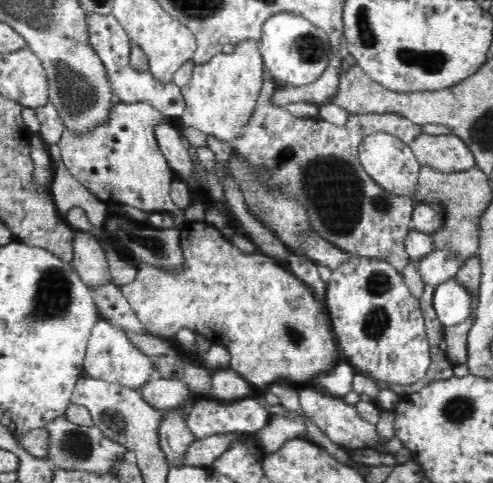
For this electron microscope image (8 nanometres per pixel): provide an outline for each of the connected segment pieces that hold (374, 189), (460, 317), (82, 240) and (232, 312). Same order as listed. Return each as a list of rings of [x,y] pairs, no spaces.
[[[265,67],[265,80],[257,100],[255,112],[243,129],[241,136],[229,141],[235,152],[251,165],[255,182],[260,192],[270,192],[271,196],[282,196],[283,200],[298,201],[304,208],[310,228],[324,241],[329,242],[352,257],[379,258],[389,261],[390,265],[402,273],[411,260],[405,251],[404,241],[413,230],[413,210],[416,204],[409,195],[398,196],[382,188],[362,168],[359,161],[359,146],[369,134],[386,131],[408,145],[422,134],[422,127],[399,114],[364,113],[351,114],[344,126],[317,118],[296,118],[285,106],[271,103],[271,96],[278,89]]]
[[[460,280],[436,286],[432,302],[438,320],[445,327],[464,322],[473,311],[473,298]]]
[[[81,230],[76,231],[73,240],[73,259],[70,263],[82,281],[90,285],[92,290],[99,284],[110,283],[112,280],[106,252],[98,238]]]
[[[184,221],[179,233],[182,247],[180,272],[177,272],[177,268],[174,272],[167,272],[145,262],[138,262],[134,280],[120,286],[122,294],[148,334],[174,338],[181,328],[194,330],[210,340],[212,345],[226,347],[230,353],[228,368],[258,388],[273,383],[310,383],[320,373],[329,371],[340,362],[341,355],[330,317],[304,281],[284,270],[269,256],[260,252],[240,251],[210,223]]]

